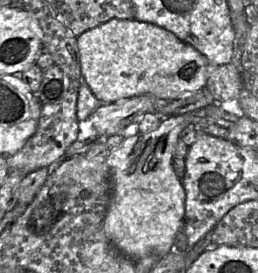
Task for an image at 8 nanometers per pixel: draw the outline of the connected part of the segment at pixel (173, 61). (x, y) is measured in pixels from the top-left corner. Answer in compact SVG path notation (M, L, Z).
M111 19L77 37L81 75L101 104L111 104L138 95L152 94L173 100L205 88L210 69L207 58L172 32L136 19Z

